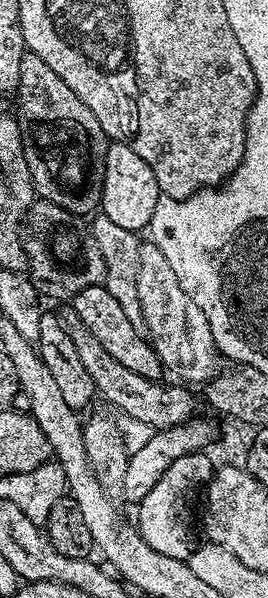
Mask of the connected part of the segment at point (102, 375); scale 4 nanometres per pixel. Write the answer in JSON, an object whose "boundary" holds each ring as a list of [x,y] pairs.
{"boundary":[[[65,314],[63,321],[78,349],[78,357],[81,359],[82,365],[86,365],[86,373],[90,373],[90,377],[94,377],[99,398],[113,403],[121,411],[121,416],[134,421],[143,421],[145,425],[150,425],[153,431],[165,431],[171,427],[180,426],[193,418],[192,395],[188,392],[191,390],[187,386],[171,387],[168,383],[147,379],[138,373],[133,373],[131,369],[126,369],[126,365],[121,365],[117,359],[110,357],[110,353],[106,353],[106,349],[102,349],[98,337],[94,337],[94,333],[90,333],[90,329],[86,329],[86,325],[76,314]]]}

